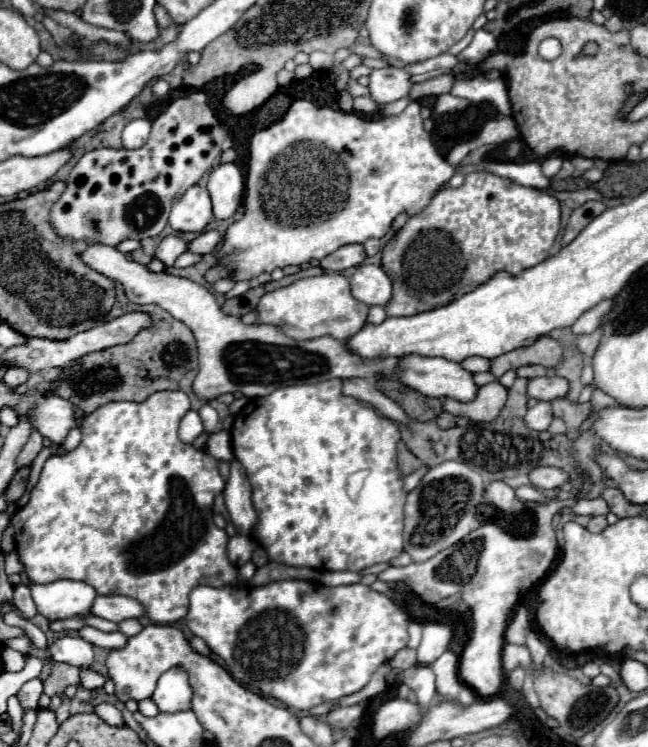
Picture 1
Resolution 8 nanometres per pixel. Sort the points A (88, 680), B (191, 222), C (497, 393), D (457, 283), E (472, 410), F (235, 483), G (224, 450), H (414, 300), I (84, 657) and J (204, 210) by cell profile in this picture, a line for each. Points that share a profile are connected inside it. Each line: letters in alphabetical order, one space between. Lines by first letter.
A
B J
C E
D H
F
G
I

